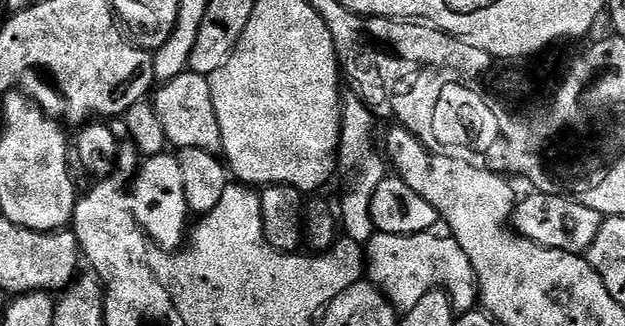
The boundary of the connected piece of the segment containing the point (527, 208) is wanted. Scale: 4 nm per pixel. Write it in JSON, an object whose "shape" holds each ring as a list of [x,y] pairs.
{"shape":[[[532,191],[529,194],[525,201],[523,198],[517,204],[516,212],[510,218],[515,232],[542,247],[550,247],[567,253],[587,254],[588,248],[592,246],[600,231],[602,214],[572,200],[567,195],[551,197],[549,193],[539,191]]]}

